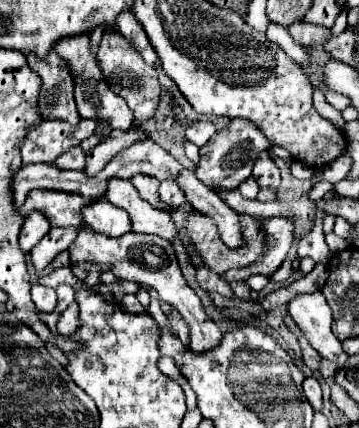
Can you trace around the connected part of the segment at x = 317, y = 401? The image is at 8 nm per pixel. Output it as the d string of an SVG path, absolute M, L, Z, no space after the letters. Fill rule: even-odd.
M307 377L303 381L303 389L305 389L305 397L311 401L311 407L321 411L321 387L319 387L319 381L315 377Z

